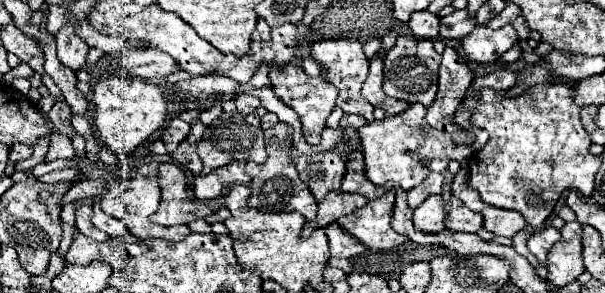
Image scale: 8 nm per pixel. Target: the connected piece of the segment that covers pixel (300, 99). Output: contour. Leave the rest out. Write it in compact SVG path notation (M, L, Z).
M272 64L270 66L270 82L272 82L274 94L300 116L306 142L308 144L320 144L320 134L326 128L326 118L332 112L332 108L336 106L334 84L326 82L326 78L322 78L322 76L312 78L304 72L302 66L294 66L294 64L286 64L286 66Z

